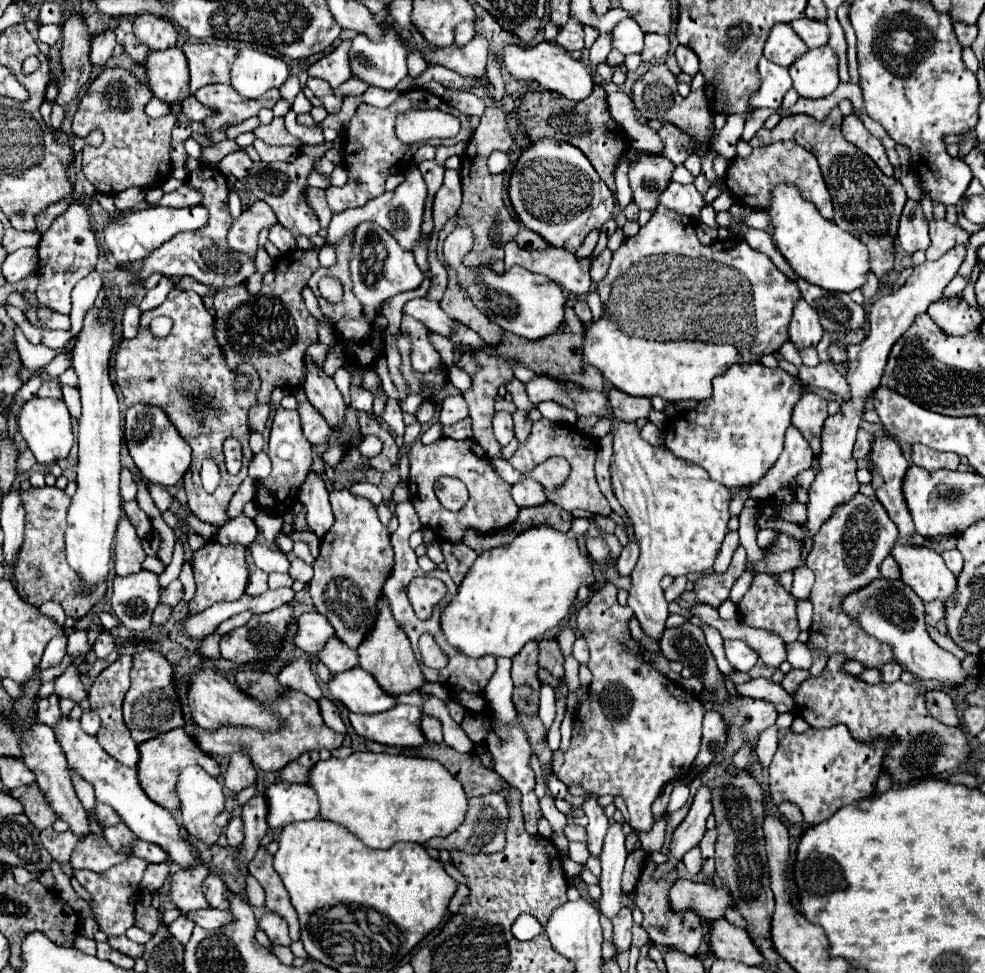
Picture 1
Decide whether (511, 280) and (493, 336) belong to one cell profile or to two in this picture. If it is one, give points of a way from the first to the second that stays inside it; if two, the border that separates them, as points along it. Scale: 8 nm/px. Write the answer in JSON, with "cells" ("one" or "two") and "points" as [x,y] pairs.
{"cells":"two","points":[[454,272],[459,274],[460,285],[468,292],[472,301],[488,316],[488,319],[497,323],[505,332]]}

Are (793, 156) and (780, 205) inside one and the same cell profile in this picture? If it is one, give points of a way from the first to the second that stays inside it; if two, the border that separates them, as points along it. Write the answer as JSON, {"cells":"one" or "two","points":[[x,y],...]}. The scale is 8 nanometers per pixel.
{"cells":"two","points":[[766,210],[770,206],[773,188],[779,186],[780,183],[796,186],[797,190],[800,190],[802,197],[810,203]]}

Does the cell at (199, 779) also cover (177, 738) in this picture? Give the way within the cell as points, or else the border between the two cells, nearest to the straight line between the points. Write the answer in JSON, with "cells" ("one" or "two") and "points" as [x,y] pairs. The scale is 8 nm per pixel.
{"cells":"two","points":[[177,812],[181,807],[177,784],[180,773],[186,767],[192,765],[200,766],[204,771],[207,771],[212,777],[216,778]]}

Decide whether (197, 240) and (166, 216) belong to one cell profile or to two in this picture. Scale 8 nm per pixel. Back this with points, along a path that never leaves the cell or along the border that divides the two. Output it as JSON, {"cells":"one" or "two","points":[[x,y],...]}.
{"cells":"two","points":[[151,255],[152,251],[173,239],[173,236],[186,231],[197,231],[207,226],[209,213],[207,207],[204,207],[202,204]]}

